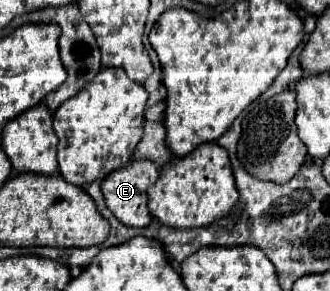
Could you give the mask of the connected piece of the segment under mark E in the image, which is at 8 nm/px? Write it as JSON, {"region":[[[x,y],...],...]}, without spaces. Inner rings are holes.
{"region":[[[133,159],[127,167],[113,171],[111,175],[107,175],[107,179],[101,181],[101,191],[107,207],[123,225],[147,227],[151,223],[151,215],[147,211],[147,191],[157,183],[157,179],[159,179],[159,167],[155,163]]]}

